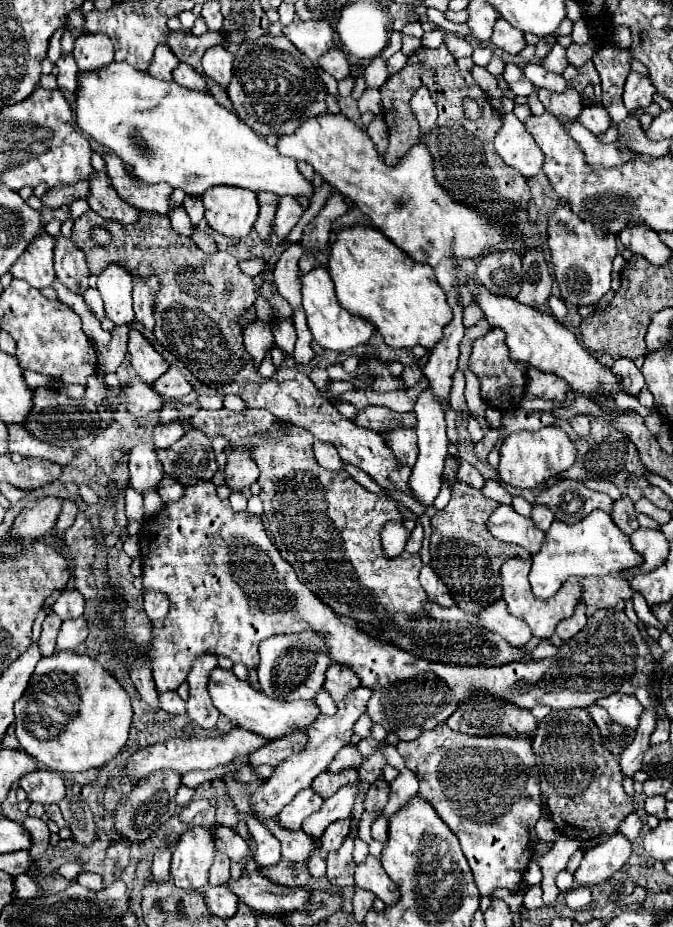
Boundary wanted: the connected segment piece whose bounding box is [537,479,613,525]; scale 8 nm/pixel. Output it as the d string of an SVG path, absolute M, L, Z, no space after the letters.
M561 479L553 487L543 489L537 497L537 503L549 505L549 509L555 513L555 519L567 525L581 521L593 509L603 509L607 513L613 509L613 499L609 495L591 491L581 481L573 479Z

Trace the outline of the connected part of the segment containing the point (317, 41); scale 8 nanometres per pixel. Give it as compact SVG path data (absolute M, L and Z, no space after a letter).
M295 15L295 19L283 27L283 35L315 65L319 57L333 47L333 29L327 21L321 19L303 21Z

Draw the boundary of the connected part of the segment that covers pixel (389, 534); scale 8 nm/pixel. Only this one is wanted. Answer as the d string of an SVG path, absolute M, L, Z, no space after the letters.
M387 521L385 527L381 529L383 555L387 559L393 559L393 557L401 555L401 551L405 549L409 537L411 537L411 531L405 529L403 521Z

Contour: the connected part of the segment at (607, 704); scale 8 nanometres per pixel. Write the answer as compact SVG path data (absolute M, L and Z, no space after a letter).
M609 695L605 699L599 699L597 705L605 707L613 721L617 721L623 727L637 729L639 715L641 715L641 703L633 695Z

